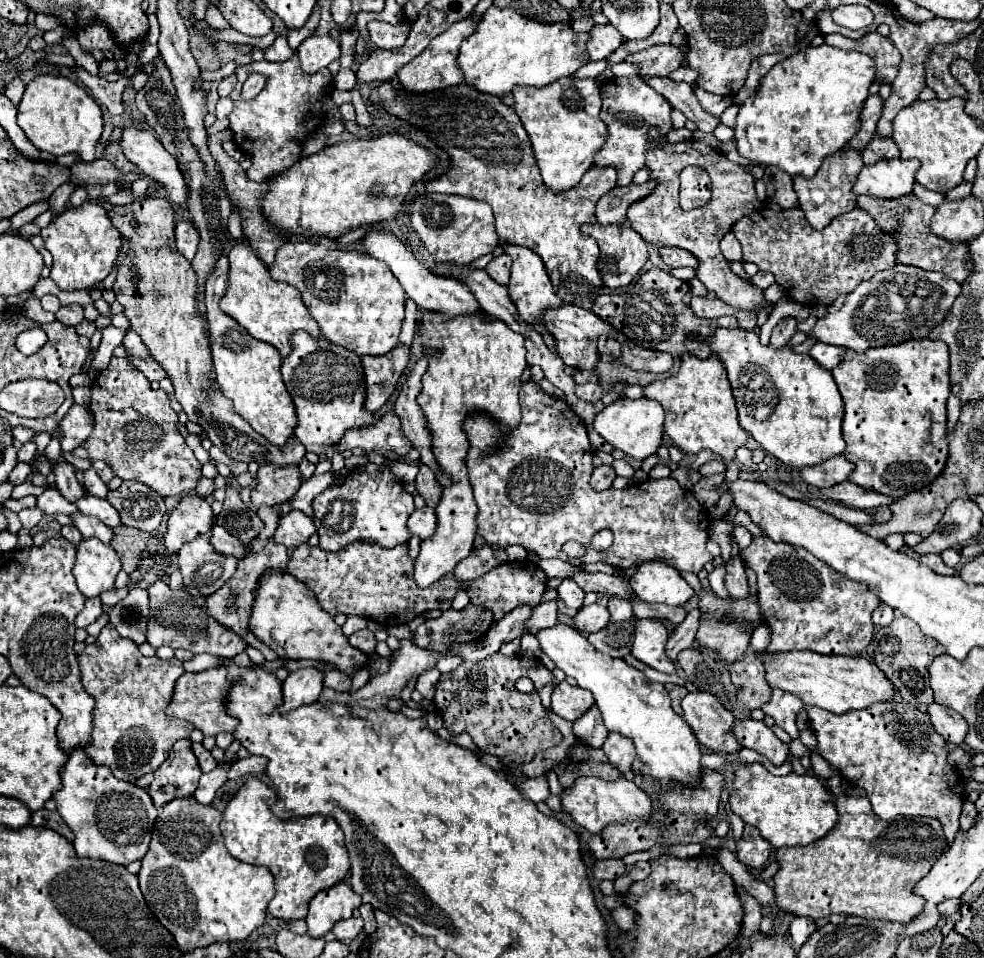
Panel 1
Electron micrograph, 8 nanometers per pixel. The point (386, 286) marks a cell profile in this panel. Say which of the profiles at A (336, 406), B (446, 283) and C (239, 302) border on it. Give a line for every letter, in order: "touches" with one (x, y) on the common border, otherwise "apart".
A: touches (342, 346)
B: touches (389, 270)
C: touches (301, 298)

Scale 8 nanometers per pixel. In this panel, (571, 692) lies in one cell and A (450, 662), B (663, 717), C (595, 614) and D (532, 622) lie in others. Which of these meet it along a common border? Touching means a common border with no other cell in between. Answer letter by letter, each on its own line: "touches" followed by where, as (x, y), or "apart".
A: apart
B: touches (584, 688)
C: apart
D: apart

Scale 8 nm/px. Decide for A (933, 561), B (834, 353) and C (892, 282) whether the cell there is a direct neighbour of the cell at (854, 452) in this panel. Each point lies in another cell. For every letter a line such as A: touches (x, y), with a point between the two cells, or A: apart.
A: apart
B: touches (840, 362)
C: touches (885, 345)

